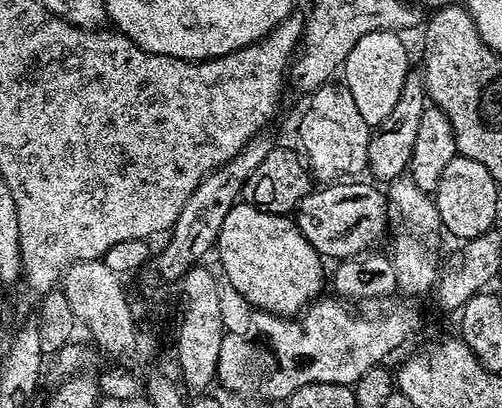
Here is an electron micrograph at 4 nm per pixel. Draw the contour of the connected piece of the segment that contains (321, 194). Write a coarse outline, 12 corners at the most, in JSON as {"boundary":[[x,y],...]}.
{"boundary":[[362,180],[313,189],[294,211],[325,259],[369,253],[390,207]]}

